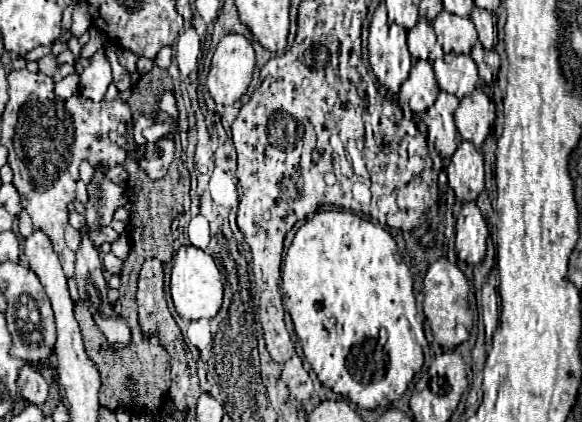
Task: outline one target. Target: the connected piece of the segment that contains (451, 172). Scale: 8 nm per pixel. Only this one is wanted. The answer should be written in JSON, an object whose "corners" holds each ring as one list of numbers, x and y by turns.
{"corners":[[462,141,448,161,448,183,456,197,474,201,484,189,484,161,482,153,472,141]]}

